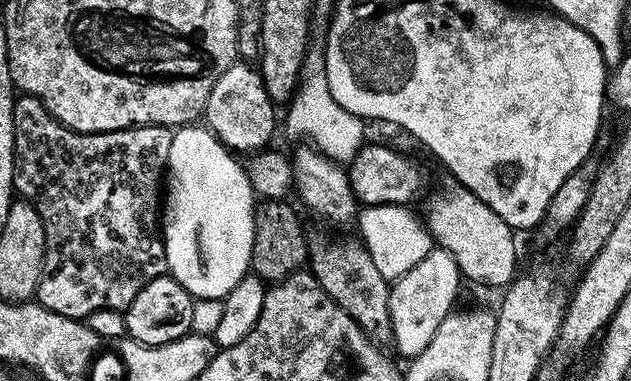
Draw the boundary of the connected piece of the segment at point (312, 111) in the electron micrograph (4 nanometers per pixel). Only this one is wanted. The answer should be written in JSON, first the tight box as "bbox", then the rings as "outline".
{"bbox":[287,49,364,148],"outline":[[[308,49],[303,68],[303,77],[299,79],[299,89],[295,91],[294,99],[289,106],[291,111],[287,114],[288,136],[299,138],[295,140],[303,140],[306,139],[303,137],[308,134],[309,137],[316,138],[316,140],[311,140],[314,140],[323,148],[331,148],[327,146],[358,148],[364,145],[364,119],[359,118],[353,112],[345,112],[345,108],[341,108],[341,104],[337,104],[337,100],[333,100],[333,92],[329,92],[329,80],[325,76],[322,49]]]}

